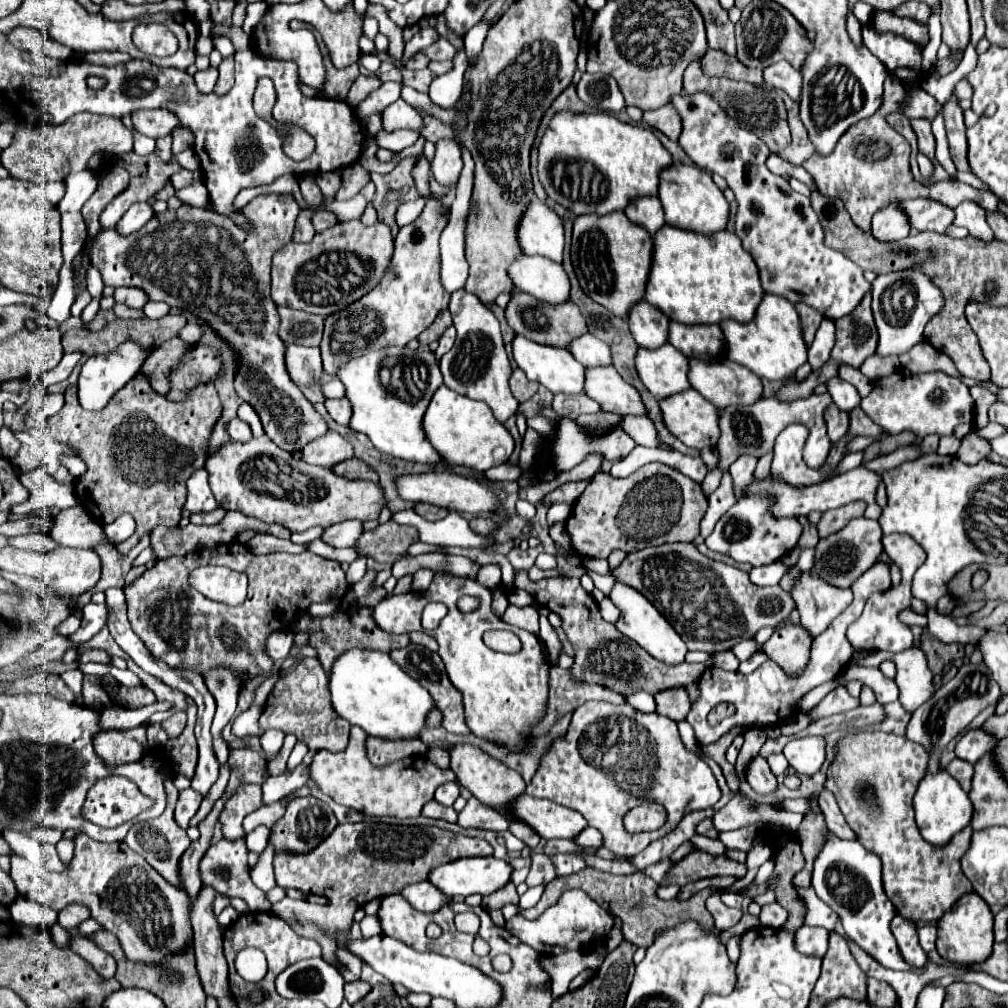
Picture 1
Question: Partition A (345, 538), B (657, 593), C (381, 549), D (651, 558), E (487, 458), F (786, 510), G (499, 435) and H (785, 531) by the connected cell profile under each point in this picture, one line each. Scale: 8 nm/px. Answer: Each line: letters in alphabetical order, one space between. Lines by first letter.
A
B D
C
E G
F
H

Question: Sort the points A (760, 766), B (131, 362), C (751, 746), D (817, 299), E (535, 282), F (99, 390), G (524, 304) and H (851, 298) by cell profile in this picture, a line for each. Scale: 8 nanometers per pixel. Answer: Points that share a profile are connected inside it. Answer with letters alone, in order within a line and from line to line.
A
B F
C
D H
E
G

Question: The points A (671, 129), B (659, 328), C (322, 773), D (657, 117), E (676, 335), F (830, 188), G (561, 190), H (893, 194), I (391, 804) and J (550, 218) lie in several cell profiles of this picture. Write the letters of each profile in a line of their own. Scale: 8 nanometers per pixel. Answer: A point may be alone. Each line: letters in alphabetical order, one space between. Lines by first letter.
A D
B
C I
E
F H
G
J

